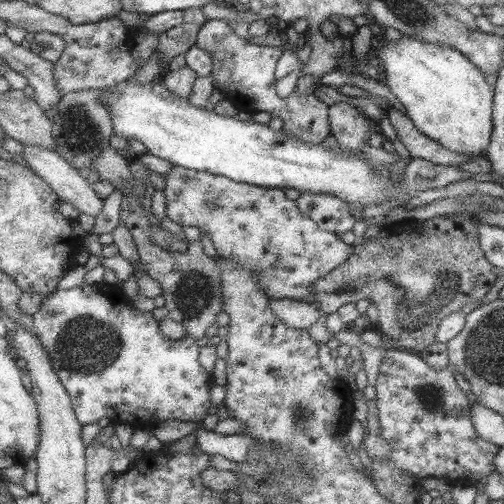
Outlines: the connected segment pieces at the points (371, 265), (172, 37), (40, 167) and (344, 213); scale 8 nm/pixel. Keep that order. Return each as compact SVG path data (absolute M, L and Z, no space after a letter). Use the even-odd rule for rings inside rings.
M457 212L449 215L438 215L425 220L403 219L381 228L379 233L371 238L371 240L366 240L363 236L356 237L353 243L350 244L351 248L353 248L353 252L349 255L349 258L345 259L345 262L339 267L333 268L333 270L323 276L323 278L315 280L315 283L311 286L311 291L313 291L312 304L315 304L315 307L319 309L319 312L326 316L336 312L339 306L343 306L343 304L347 304L347 302L355 303L357 300L370 300L370 302L375 304L375 308L378 310L377 321L381 328L381 335L385 341L384 348L393 348L393 350L402 351L407 350L413 354L419 354L423 348L432 345L437 341L437 328L440 328L443 320L447 318L449 314L453 314L453 312L461 312L461 308L463 308L465 304L481 300L485 295L485 292L493 286L495 279L497 279L497 276L500 274L499 269L493 267L493 265L485 259L483 249L481 249L480 246L480 240L477 239L477 230L479 230L479 226L481 226L481 222L475 220L472 214Z
M185 22L157 34L157 46L153 48L158 56L160 66L156 78L167 73L169 63L174 56L185 54L196 42L200 26L197 23Z
M25 144L22 155L30 168L52 186L61 200L70 202L89 216L96 217L103 212L104 199L93 190L85 175L61 157L59 152Z
M301 192L296 200L297 208L309 219L315 221L317 227L325 229L327 232L336 234L347 232L353 226L354 218L349 212L348 202L329 196L329 194L311 194L311 192Z

